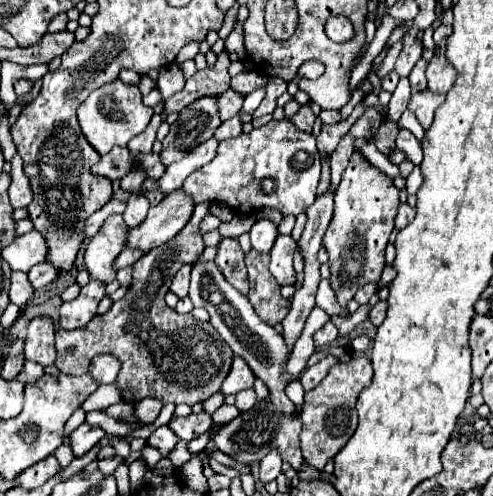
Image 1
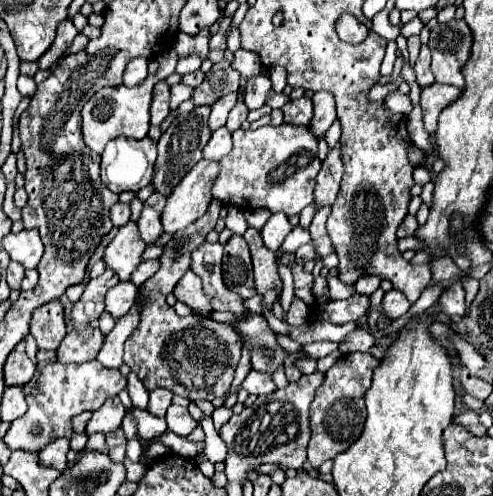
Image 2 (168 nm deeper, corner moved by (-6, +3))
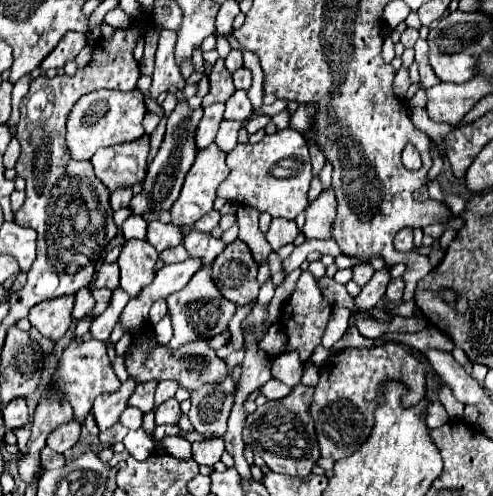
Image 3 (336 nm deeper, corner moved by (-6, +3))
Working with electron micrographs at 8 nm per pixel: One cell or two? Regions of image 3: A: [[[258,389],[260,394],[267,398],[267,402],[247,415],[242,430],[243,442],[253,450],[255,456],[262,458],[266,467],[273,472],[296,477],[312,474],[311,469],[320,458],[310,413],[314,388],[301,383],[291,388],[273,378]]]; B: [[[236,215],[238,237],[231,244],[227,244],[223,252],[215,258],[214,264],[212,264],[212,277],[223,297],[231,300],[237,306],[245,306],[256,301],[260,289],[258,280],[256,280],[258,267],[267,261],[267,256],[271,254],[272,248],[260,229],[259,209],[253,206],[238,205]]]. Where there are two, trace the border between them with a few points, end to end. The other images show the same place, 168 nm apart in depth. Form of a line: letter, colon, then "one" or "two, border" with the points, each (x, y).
A: two, border (291, 388), (281, 398), (269, 399), (267, 401)
B: two, border (238, 236), (248, 247), (257, 267)

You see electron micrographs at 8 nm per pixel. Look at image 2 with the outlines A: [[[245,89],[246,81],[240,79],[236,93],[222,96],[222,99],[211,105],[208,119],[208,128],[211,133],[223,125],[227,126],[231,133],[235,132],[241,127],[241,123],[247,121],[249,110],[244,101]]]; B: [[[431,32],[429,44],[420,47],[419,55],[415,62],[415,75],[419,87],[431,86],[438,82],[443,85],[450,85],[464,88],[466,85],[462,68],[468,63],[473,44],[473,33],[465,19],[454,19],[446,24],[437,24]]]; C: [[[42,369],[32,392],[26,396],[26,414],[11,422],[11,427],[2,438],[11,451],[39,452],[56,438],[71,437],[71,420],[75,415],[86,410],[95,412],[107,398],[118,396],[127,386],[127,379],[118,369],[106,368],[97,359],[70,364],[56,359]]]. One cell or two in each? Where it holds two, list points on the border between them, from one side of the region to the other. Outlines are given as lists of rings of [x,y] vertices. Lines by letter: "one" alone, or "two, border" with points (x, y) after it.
A: two, border (236, 93), (235, 102), (229, 108), (225, 124)
B: two, border (428, 44), (431, 55), (429, 67), (435, 81)
C: one

